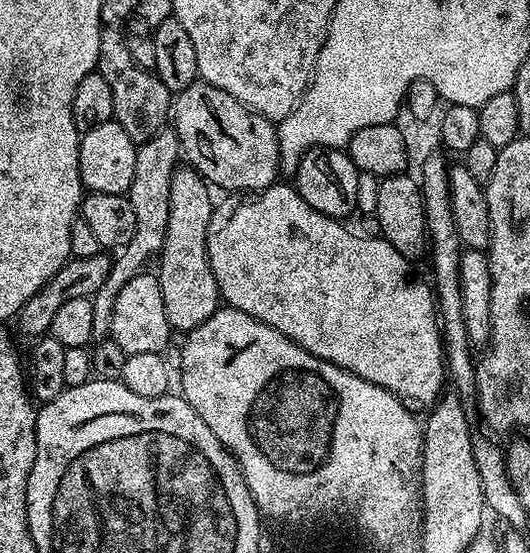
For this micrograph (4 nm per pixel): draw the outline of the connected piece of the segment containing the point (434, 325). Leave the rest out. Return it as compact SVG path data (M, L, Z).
M291 184L269 185L268 188L261 189L249 197L252 197L249 201L240 201L233 209L228 205L217 204L213 208L208 233L205 235L205 251L208 254L210 271L213 272L223 304L229 309L237 309L274 327L274 331L286 335L286 339L290 339L295 345L302 346L310 355L328 361L340 369L356 374L364 381L382 387L405 403L412 405L416 403L425 405L425 407L435 404L443 394L444 383L446 385L446 361L443 357L442 331L433 290L427 282L422 283L412 274L412 269L408 266L411 265L409 258L394 251L394 247L390 247L390 243L379 235L359 237L358 234L351 233L344 226L347 224L341 223L337 218L327 217L314 211L314 207L310 207L310 203L306 203L306 199L302 199L299 191Z

